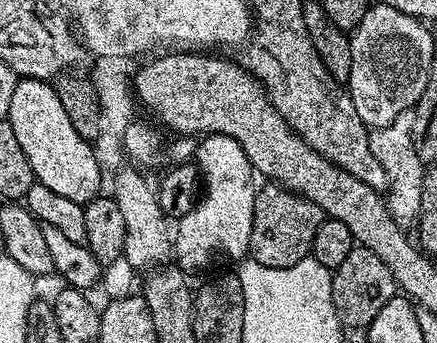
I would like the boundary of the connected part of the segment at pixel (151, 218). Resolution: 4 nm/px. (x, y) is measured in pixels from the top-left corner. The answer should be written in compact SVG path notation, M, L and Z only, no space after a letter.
M133 166L119 169L111 177L113 183L111 195L116 200L120 213L123 214L123 226L126 227L124 260L131 262L135 270L142 270L141 268L149 270L154 266L164 265L170 259L171 224L165 211L159 206L154 185L145 184L140 174L142 173Z

